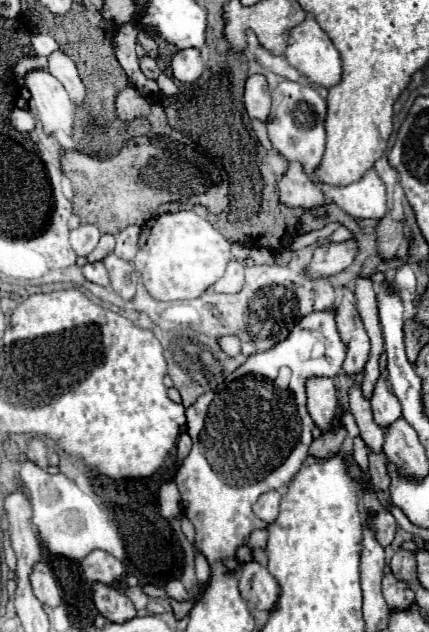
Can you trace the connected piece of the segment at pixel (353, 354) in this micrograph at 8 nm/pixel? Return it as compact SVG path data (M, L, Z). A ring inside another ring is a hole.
M344 288L342 304L336 306L336 322L342 340L346 342L348 356L344 360L344 372L346 376L354 376L364 372L364 364L370 358L370 340L362 326L362 320L354 306L354 294Z

